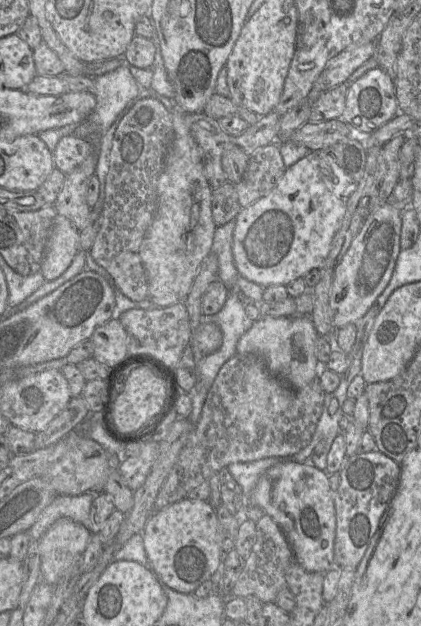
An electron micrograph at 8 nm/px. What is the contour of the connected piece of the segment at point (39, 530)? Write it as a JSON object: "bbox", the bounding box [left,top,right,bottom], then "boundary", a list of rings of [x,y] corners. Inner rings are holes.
{"bbox":[27,493,93,540],"boundary":[[[88,493],[76,496],[56,495],[27,533],[32,540],[39,540],[48,528],[62,517],[81,523],[89,530],[90,508],[93,500],[93,496]]]}

